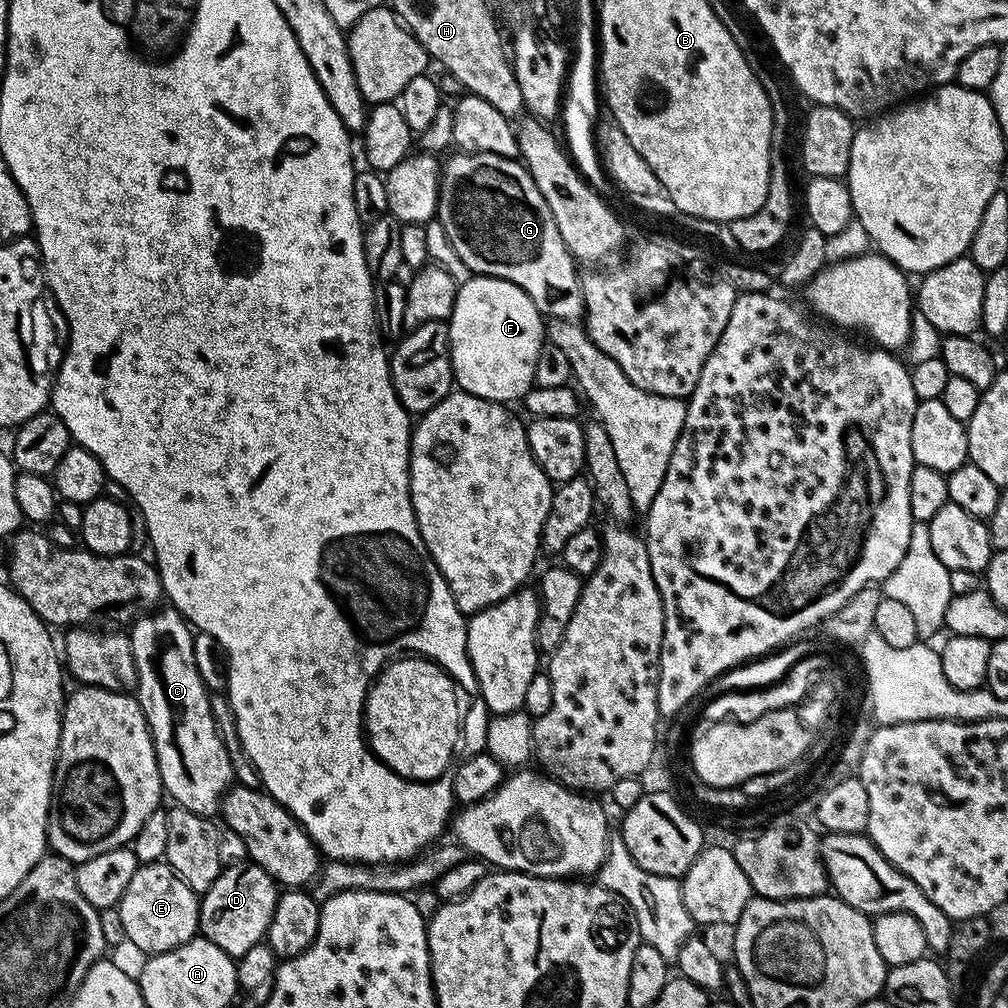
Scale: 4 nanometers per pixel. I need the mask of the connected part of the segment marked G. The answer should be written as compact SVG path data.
M456 150L448 158L448 161L446 159L443 161L440 169L440 193L436 203L436 216L446 230L446 238L450 238L450 246L454 246L454 250L458 250L458 258L462 258L462 262L466 262L469 273L493 276L499 280L510 281L514 286L521 288L532 299L534 306L541 316L545 318L579 321L584 315L584 290L581 277L579 275L576 277L577 261L572 253L568 251L568 247L562 242L562 234L558 234L558 226L554 222L554 214L550 214L550 206L546 206L546 198L542 198L542 190L538 190L534 178L528 173L528 169L524 167L519 159L511 160L505 156L490 154L489 152L462 152Z

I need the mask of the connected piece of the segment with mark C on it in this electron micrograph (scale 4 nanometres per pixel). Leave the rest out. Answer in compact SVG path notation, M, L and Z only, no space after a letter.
M171 606L134 621L130 628L136 663L134 695L152 731L163 791L169 792L179 807L212 818L220 811L224 793L233 787L234 777L226 746L222 746L214 726L210 693L194 666L193 635L184 617Z

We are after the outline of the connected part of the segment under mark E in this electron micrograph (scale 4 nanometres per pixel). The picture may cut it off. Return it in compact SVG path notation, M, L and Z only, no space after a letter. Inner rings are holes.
M157 862L155 864L140 864L136 869L134 878L130 878L130 886L126 886L126 894L122 894L118 909L122 918L122 926L125 927L127 943L132 943L138 951L143 954L155 954L157 952L165 952L166 950L174 950L178 946L182 946L186 942L190 942L197 935L200 926L200 902L197 893L190 890L190 886L186 886L186 882L182 882L182 878L176 876L176 871L168 865L167 862Z

